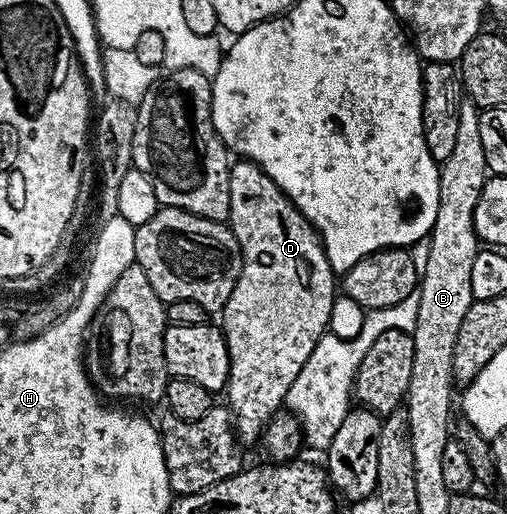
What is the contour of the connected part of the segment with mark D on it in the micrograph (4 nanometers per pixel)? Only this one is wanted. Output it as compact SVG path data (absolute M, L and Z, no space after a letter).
M246 158L236 159L231 164L231 173L229 174L229 218L226 223L237 238L243 265L239 275L239 284L233 286L233 294L229 294L229 302L225 302L221 313L223 337L229 350L229 378L227 379L227 387L225 389L225 397L227 396L225 404L226 407L231 409L231 415L235 421L235 434L239 438L240 445L258 445L267 428L267 424L284 407L286 395L289 394L289 388L293 385L293 380L300 373L302 364L308 361L309 354L312 354L318 340L328 331L333 302L337 295L337 274L331 269L331 263L323 249L322 239L319 233L316 232L315 227L303 217L299 207L279 189L277 182L273 182L273 178L269 178L269 174L265 174L257 165L252 164Z

